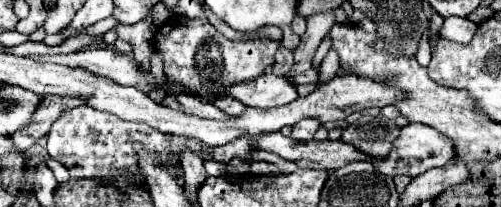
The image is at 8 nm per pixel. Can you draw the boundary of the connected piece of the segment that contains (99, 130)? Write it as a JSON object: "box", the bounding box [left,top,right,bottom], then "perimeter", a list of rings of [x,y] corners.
{"box":[47,105,205,181],"perimeter":[[[87,105],[81,107],[73,107],[69,111],[65,111],[65,115],[61,115],[49,135],[47,135],[47,151],[51,157],[55,157],[57,161],[61,161],[71,177],[75,179],[83,179],[83,177],[113,177],[117,175],[117,171],[129,171],[137,181],[145,181],[145,177],[141,175],[139,167],[137,167],[137,157],[131,157],[131,141],[139,141],[143,143],[143,147],[155,151],[159,155],[161,161],[167,163],[169,171],[173,173],[173,177],[177,177],[177,171],[171,167],[171,159],[169,155],[173,153],[179,159],[179,153],[189,147],[191,151],[195,151],[197,155],[205,157],[203,145],[199,145],[199,141],[191,141],[185,137],[171,137],[171,135],[163,135],[157,129],[145,125],[145,123],[131,123],[131,121],[123,121],[117,119],[117,115],[111,113],[101,113],[95,111]]]}

